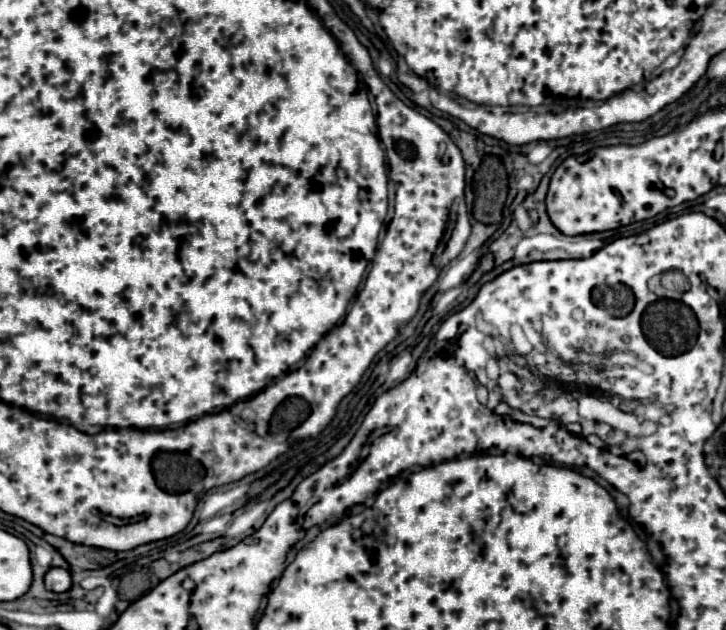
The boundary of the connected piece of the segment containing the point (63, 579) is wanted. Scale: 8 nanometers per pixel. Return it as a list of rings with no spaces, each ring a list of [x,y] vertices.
[[[51,568],[45,576],[45,586],[51,592],[67,592],[73,582],[71,582],[71,574],[65,568]]]

